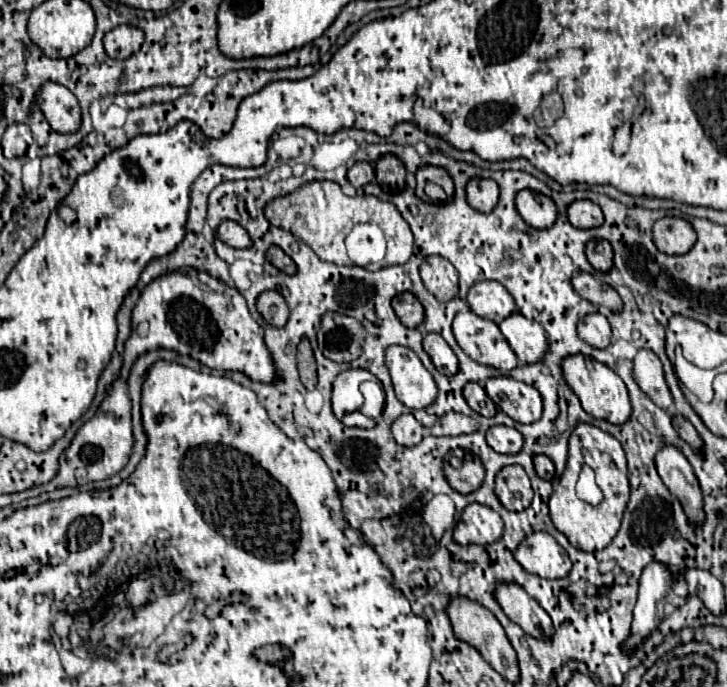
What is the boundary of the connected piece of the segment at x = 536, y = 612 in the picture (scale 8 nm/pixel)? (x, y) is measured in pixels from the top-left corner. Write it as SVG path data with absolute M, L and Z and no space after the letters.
M499 582L495 588L495 600L507 618L519 624L527 634L535 638L551 638L553 630L549 614L519 584Z

